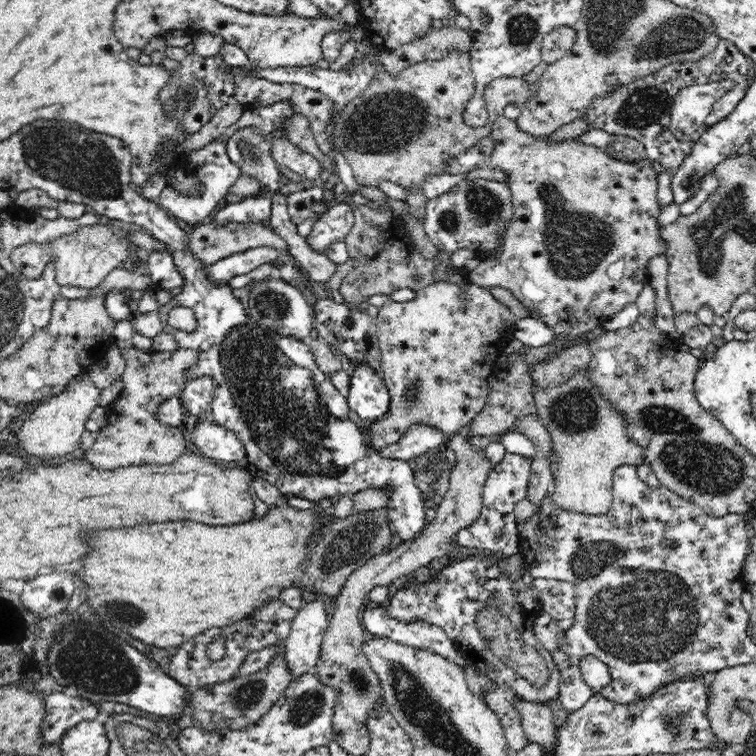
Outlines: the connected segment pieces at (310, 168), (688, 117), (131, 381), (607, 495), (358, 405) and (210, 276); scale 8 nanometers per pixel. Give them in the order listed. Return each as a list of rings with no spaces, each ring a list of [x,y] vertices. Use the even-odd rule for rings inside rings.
[[[278,136],[272,144],[272,157],[276,163],[284,164],[304,180],[320,178],[322,163],[315,156],[296,148],[287,137]]]
[[[726,79],[679,90],[675,94],[671,110],[671,133],[680,141],[690,140],[692,133],[704,124],[704,119],[712,110],[712,104],[734,86],[733,80]]]
[[[134,347],[121,351],[123,364],[126,365],[121,376],[124,392],[119,400],[107,408],[108,426],[102,427],[92,447],[79,455],[88,459],[93,466],[106,470],[138,463],[172,463],[187,451],[186,431],[183,427],[158,421],[156,414],[162,402],[178,396],[192,379],[186,376],[186,370],[195,365],[198,352],[180,348],[170,352],[146,352]]]
[[[581,371],[576,373],[568,382],[545,390],[540,385],[533,384],[531,387],[535,407],[541,421],[548,429],[553,440],[553,452],[558,459],[558,468],[553,473],[552,499],[556,507],[563,512],[574,512],[588,515],[606,514],[613,502],[613,472],[619,466],[632,465],[637,467],[643,464],[643,450],[635,444],[634,440],[626,437],[624,418],[620,413],[610,408],[610,405],[602,399],[599,390],[590,384],[585,374]]]
[[[360,363],[350,374],[349,394],[346,399],[351,412],[367,424],[381,420],[390,408],[390,395],[380,375],[366,363]]]
[[[259,246],[244,252],[234,253],[208,266],[207,279],[214,285],[230,285],[229,281],[238,275],[245,275],[263,264],[274,263],[280,250]]]

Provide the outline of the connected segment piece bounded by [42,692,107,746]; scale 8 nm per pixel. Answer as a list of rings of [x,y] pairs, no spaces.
[[[61,692],[44,696],[44,710],[42,739],[49,746],[60,742],[64,733],[76,724],[84,720],[103,720],[107,716],[101,716],[99,705]]]

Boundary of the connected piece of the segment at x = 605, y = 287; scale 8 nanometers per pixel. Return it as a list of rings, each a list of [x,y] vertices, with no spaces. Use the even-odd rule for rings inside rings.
[[[504,115],[496,118],[490,137],[494,141],[494,149],[491,153],[491,164],[503,170],[507,174],[507,185],[511,190],[511,204],[514,205],[514,218],[510,220],[508,228],[503,235],[503,249],[499,253],[499,257],[494,260],[483,258],[474,271],[467,272],[469,282],[481,288],[503,288],[510,290],[516,300],[520,301],[528,311],[536,314],[541,322],[548,329],[552,329],[554,335],[568,337],[570,341],[574,341],[579,337],[584,337],[586,333],[592,333],[599,328],[604,321],[622,311],[628,304],[636,302],[644,284],[647,284],[648,273],[647,266],[650,258],[665,254],[667,252],[666,241],[660,241],[658,237],[659,228],[657,224],[660,214],[660,202],[656,197],[658,190],[657,177],[658,174],[652,169],[650,162],[652,160],[647,157],[644,161],[628,162],[618,161],[610,156],[606,156],[602,148],[585,144],[574,137],[556,143],[550,141],[550,137],[532,137],[527,136],[517,127],[515,120],[508,119]]]

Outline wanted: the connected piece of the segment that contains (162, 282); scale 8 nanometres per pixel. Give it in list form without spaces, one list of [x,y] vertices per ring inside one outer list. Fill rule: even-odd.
[[[150,251],[147,260],[145,270],[149,272],[151,283],[158,285],[159,289],[170,291],[184,284],[185,276],[170,254],[162,251]]]

